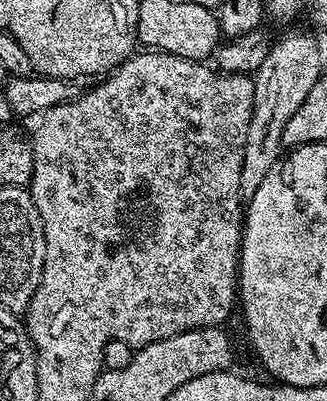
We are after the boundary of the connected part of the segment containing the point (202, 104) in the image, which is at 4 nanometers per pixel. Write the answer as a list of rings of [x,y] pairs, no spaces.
[[[139,51],[128,57],[127,60],[119,66],[114,76],[110,78],[112,81],[109,82],[108,85],[103,86],[102,89],[95,89],[92,93],[85,94],[84,97],[82,97],[82,95],[78,96],[76,99],[69,100],[43,113],[41,117],[43,122],[39,125],[39,134],[33,137],[33,149],[37,154],[37,173],[38,176],[43,176],[43,185],[34,186],[33,192],[35,194],[35,201],[43,213],[43,220],[47,227],[47,239],[50,248],[53,250],[53,260],[41,278],[41,284],[43,284],[43,286],[39,289],[39,301],[33,302],[31,305],[29,332],[41,349],[42,347],[47,349],[47,357],[50,358],[52,362],[59,358],[59,341],[79,341],[79,337],[87,337],[87,341],[99,341],[99,337],[112,337],[114,342],[120,341],[132,347],[142,347],[144,345],[151,345],[155,341],[164,341],[178,333],[187,333],[191,329],[218,326],[220,323],[223,323],[223,320],[225,320],[234,309],[236,312],[237,302],[241,297],[241,292],[239,293],[239,248],[245,245],[245,218],[247,216],[247,207],[251,197],[255,194],[257,170],[261,165],[261,146],[265,136],[264,110],[262,113],[261,110],[255,109],[254,80],[256,78],[242,73],[224,71],[216,71],[217,73],[214,73],[209,67],[210,64],[201,61],[191,61],[187,57],[177,57],[173,53],[161,53],[158,51],[147,52],[151,53],[142,53],[142,51]]]

